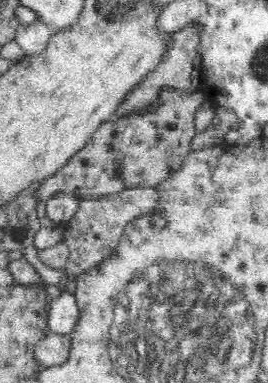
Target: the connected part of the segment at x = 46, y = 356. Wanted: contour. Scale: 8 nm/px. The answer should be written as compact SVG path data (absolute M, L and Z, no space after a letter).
M49 332L35 348L35 359L45 367L61 365L69 360L73 339L70 334Z

